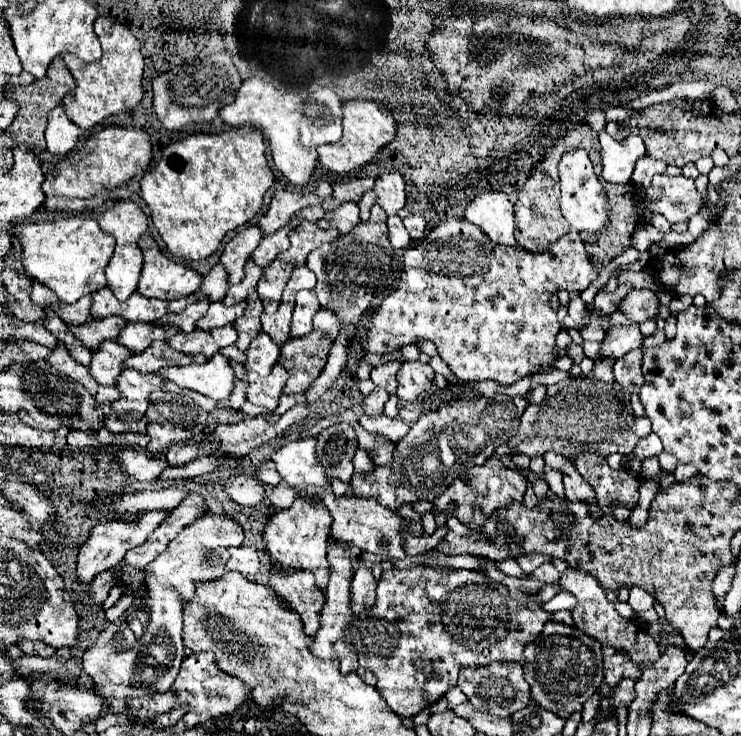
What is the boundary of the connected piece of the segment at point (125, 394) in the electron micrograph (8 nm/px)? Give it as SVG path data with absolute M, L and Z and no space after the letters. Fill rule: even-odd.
M123 369L123 373L117 379L117 389L121 397L111 403L113 411L125 413L125 411L147 411L147 399L155 389L161 389L163 377L159 375L141 375L137 369Z

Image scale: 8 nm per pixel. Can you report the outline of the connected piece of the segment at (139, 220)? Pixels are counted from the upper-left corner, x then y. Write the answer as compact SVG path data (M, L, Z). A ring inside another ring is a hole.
M115 199L113 205L101 215L99 219L99 225L105 233L113 235L117 239L117 247L115 247L115 253L113 253L113 259L111 263L107 265L105 273L107 273L107 281L109 281L109 289L113 291L113 295L119 299L119 301L125 301L131 293L137 291L137 283L139 283L139 277L141 277L141 263L143 263L143 255L141 255L141 249L137 247L137 241L139 237L147 231L149 223L147 223L147 217L145 213L129 199Z

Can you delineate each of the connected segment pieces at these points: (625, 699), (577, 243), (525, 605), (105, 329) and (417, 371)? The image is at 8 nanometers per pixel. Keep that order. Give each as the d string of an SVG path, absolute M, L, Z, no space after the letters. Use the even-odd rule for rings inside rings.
M623 679L623 681L613 689L613 705L631 703L633 699L635 699L635 681L633 681L633 679Z
M447 219L443 221L441 225L437 225L431 233L427 233L425 239L421 239L419 243L415 243L413 247L405 249L405 265L403 265L403 275L401 275L401 281L399 281L399 287L397 291L393 291L389 297L383 299L381 307L375 309L369 317L369 323L371 323L371 331L365 335L363 339L363 351L367 353L375 353L375 355L385 355L385 353L393 353L405 345L411 345L411 343L417 343L417 341L431 341L435 343L441 359L449 365L449 369L461 379L461 381L485 381L485 379L491 379L491 381L497 381L501 385L513 385L515 381L535 373L539 367L543 365L551 365L555 361L555 355L553 355L553 347L555 347L555 337L557 333L563 329L559 319L557 319L557 313L555 309L551 307L551 297L557 295L559 291L581 291L581 289L587 289L587 285L591 281L597 279L597 271L593 267L593 263L589 261L587 257L587 251L585 251L585 245L581 243L579 235L577 233L567 233L563 235L555 245L551 245L549 251L541 253L541 255L535 255L535 253L529 253L529 251L521 251L519 247L507 247L507 245L497 245L497 243L491 243L489 239L485 239L485 235L473 225L473 223L467 223L465 219Z
M333 541L329 543L329 569L331 575L325 589L327 603L321 611L321 629L313 637L311 653L321 659L339 659L343 675L357 671L359 667L369 669L377 677L375 689L399 717L415 717L421 709L443 697L457 685L461 667L485 667L493 661L513 661L525 665L525 643L531 643L537 635L541 635L543 625L553 619L553 615L545 611L543 603L533 595L529 595L529 599L509 599L509 591L505 591L501 583L493 583L493 579L485 579L485 575L475 571L437 569L435 561L413 569L384 570L377 582L375 605L365 611L367 619L359 619L359 615L355 615L349 607L349 553Z
M105 317L105 319L97 319L97 321L93 319L91 323L85 323L81 327L71 325L71 331L73 331L75 339L79 339L87 349L95 351L101 341L117 339L119 325L117 325L117 317Z
M405 361L397 373L397 395L403 401L419 401L425 393L429 393L433 385L435 371L429 363L421 361Z

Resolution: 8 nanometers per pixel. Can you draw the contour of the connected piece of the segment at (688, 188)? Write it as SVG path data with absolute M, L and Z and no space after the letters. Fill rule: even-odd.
M655 175L645 191L645 205L675 225L689 221L691 215L699 213L701 193L695 189L693 179L683 175Z

